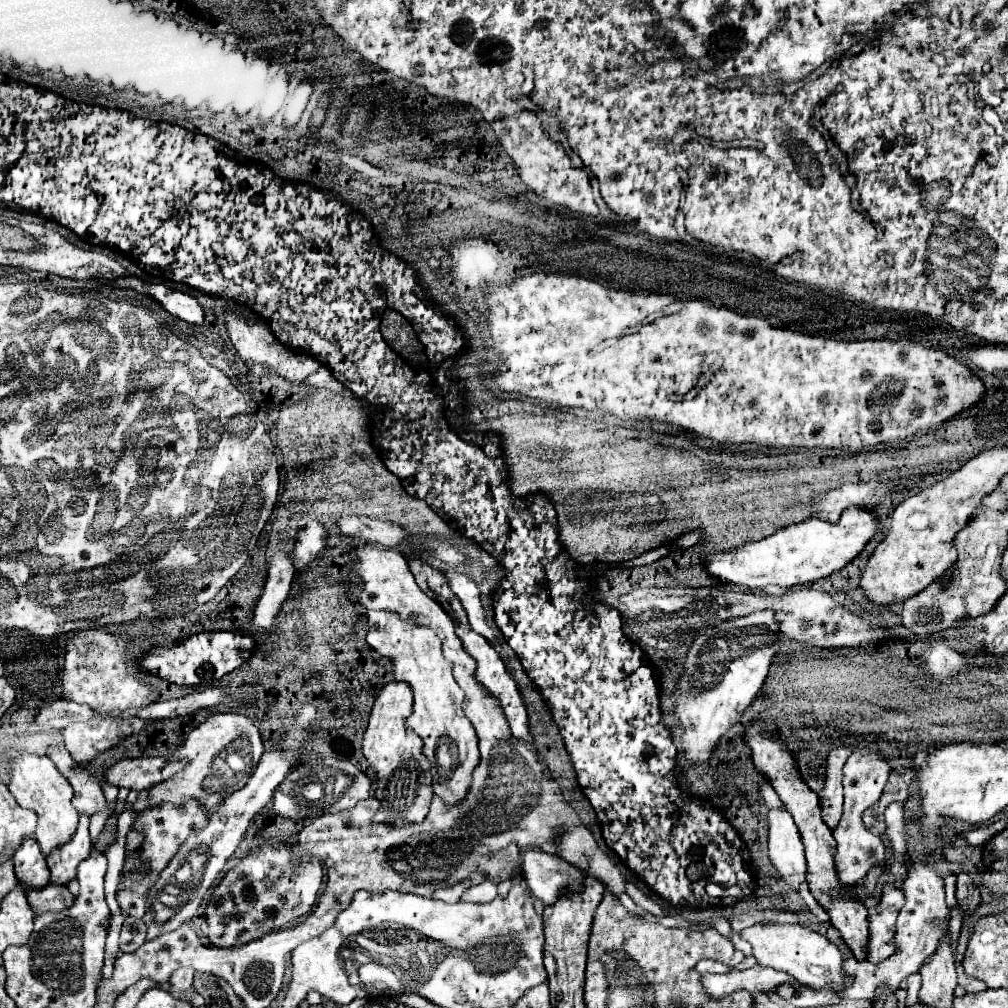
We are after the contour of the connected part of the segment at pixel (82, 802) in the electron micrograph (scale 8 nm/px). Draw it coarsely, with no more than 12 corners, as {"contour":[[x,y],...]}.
{"contour":[[64,747],[46,755],[74,789],[72,803],[94,815],[108,807],[100,781],[86,773]]}

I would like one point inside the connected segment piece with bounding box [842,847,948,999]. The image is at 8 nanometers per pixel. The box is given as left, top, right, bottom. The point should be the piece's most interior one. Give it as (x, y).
(916, 937)

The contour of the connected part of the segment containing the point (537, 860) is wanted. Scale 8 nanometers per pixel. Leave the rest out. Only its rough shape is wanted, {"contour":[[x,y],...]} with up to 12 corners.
{"contour":[[524,849],[522,879],[544,905],[580,891],[574,865]]}

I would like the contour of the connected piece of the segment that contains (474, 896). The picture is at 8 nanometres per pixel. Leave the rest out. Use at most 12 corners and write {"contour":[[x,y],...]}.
{"contour":[[490,879],[468,887],[462,901],[488,903],[496,893]]}

